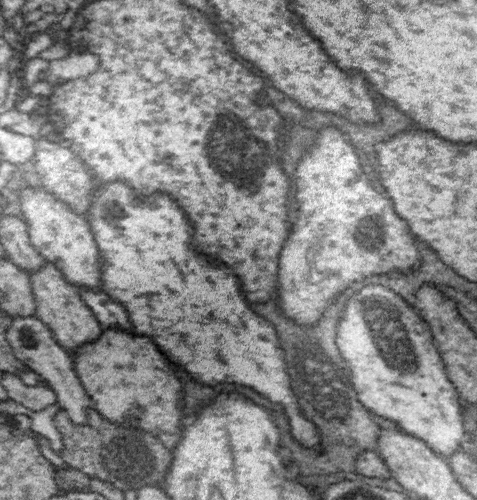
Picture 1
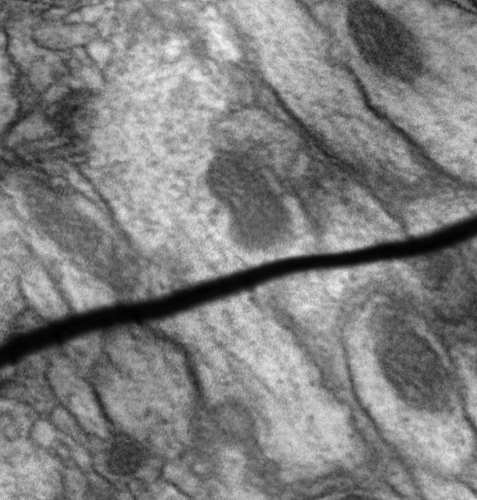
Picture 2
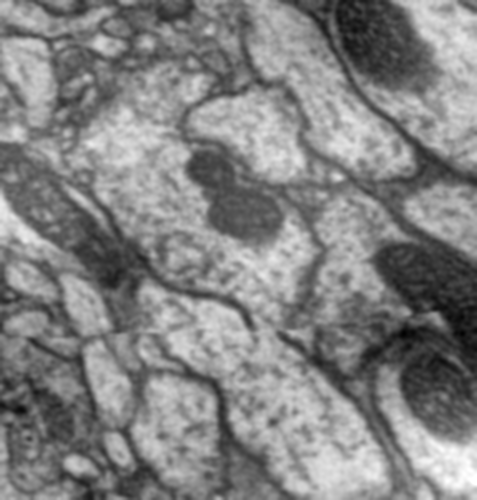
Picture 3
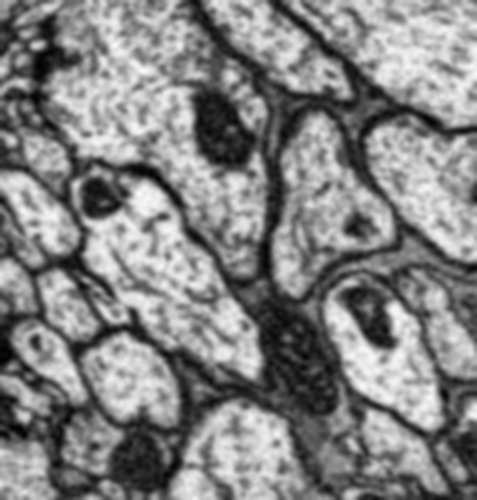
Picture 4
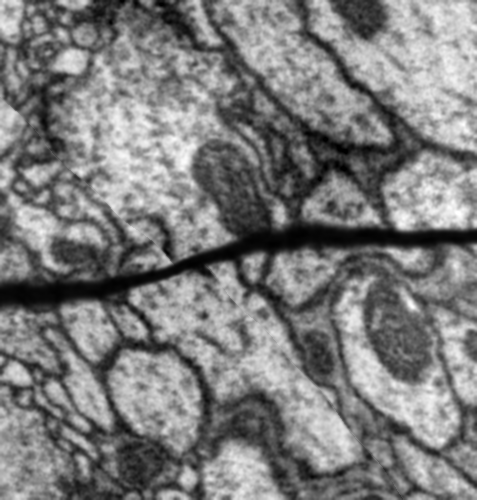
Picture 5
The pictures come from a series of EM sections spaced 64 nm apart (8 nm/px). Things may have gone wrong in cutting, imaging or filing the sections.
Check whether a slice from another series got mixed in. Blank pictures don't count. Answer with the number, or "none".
none

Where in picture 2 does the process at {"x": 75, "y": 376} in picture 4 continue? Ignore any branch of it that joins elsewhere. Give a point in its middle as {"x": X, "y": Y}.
{"x": 82, "y": 401}

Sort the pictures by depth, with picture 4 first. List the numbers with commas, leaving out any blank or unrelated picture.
4, 1, 5, 2, 3

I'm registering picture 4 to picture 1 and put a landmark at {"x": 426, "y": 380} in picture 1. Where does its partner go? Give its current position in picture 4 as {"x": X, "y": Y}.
{"x": 415, "y": 371}

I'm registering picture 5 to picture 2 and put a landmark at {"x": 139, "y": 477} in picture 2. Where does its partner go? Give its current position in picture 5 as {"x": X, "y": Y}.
{"x": 154, "y": 486}

